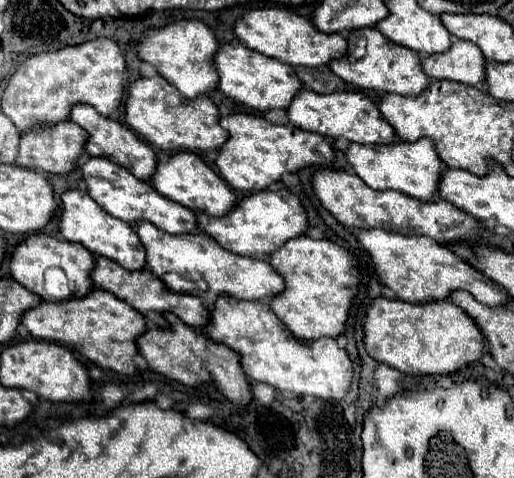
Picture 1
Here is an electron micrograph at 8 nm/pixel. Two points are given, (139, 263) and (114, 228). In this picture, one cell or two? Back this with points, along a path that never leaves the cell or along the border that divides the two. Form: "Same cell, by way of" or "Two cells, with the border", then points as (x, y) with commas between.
Same cell, by way of (135, 265)

